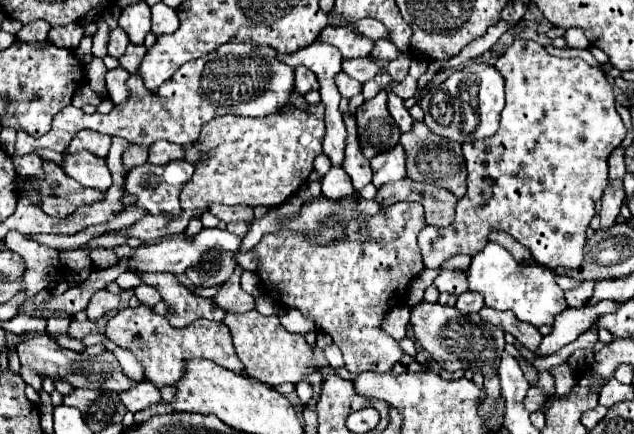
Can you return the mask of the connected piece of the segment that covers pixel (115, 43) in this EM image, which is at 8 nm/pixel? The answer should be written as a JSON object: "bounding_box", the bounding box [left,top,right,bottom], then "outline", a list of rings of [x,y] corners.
{"bounding_box":[107,26,129,58],"outline":[[[117,26],[115,30],[111,30],[111,38],[109,38],[109,46],[107,46],[109,56],[113,56],[113,58],[123,56],[127,44],[129,44],[129,36],[127,36],[127,34]]]}

